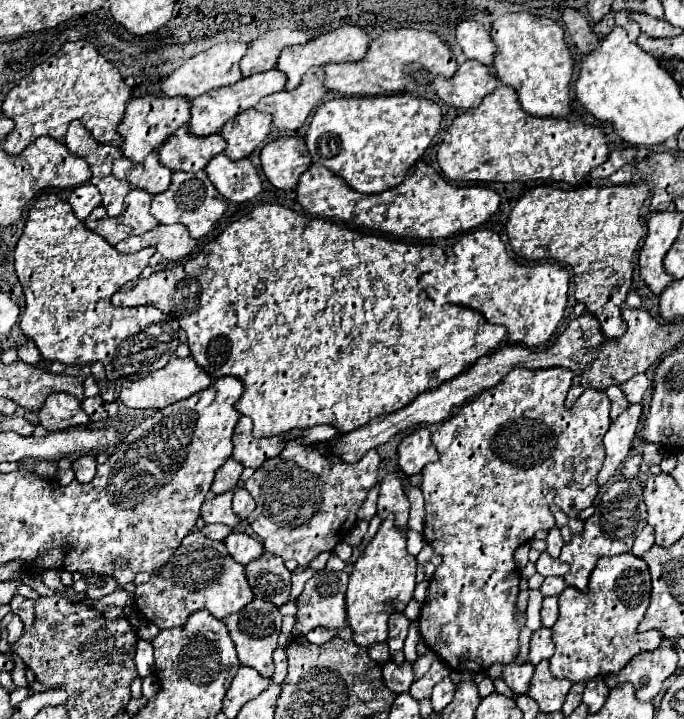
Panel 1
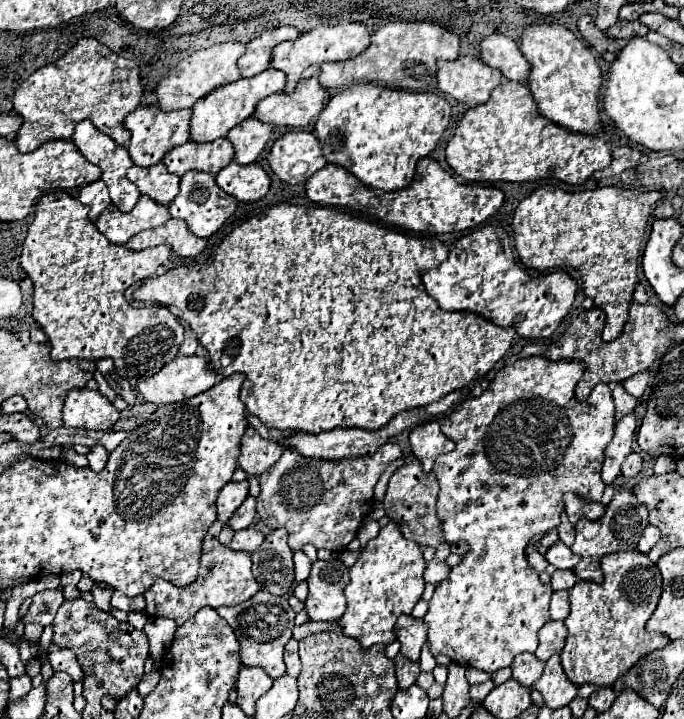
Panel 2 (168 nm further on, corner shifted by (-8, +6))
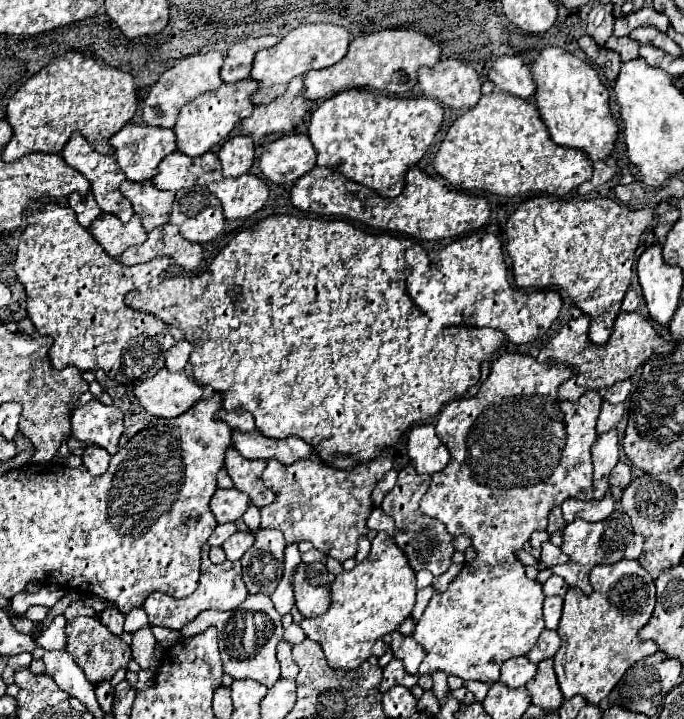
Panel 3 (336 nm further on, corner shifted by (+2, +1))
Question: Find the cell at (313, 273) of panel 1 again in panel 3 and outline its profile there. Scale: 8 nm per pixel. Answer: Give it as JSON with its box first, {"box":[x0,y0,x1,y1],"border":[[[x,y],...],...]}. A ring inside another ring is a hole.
{"box":[144,214,502,470],"border":[[[292,214],[268,216],[254,226],[236,234],[228,246],[224,246],[218,256],[212,260],[208,270],[198,276],[176,276],[166,278],[158,288],[148,288],[144,292],[144,312],[154,314],[164,320],[168,326],[176,326],[184,332],[184,338],[192,342],[194,350],[190,354],[194,378],[200,384],[212,386],[216,392],[224,394],[226,410],[246,410],[254,416],[256,428],[268,438],[300,436],[312,446],[326,442],[326,450],[318,450],[322,462],[332,464],[334,468],[350,470],[358,462],[368,462],[376,456],[376,448],[392,446],[400,440],[412,422],[426,420],[442,410],[444,404],[462,396],[470,386],[480,378],[480,364],[492,356],[502,344],[502,332],[492,328],[468,328],[468,326],[430,326],[426,314],[414,306],[412,298],[406,294],[406,278],[414,268],[418,256],[426,256],[424,248],[410,238],[392,236],[392,234],[368,234],[360,228],[354,228],[344,220],[326,220],[326,218],[304,218]],[[352,454],[352,464],[334,464],[336,456]]]}

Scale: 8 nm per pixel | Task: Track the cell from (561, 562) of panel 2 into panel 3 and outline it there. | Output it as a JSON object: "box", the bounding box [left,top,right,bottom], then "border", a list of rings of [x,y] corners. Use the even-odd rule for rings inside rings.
{"box":[540,542,570,568],"border":[[[544,542],[544,544],[542,544],[542,556],[540,556],[540,562],[546,564],[548,568],[558,566],[558,564],[566,564],[568,560],[570,560],[570,558],[568,558],[558,546],[554,546],[552,542]]]}

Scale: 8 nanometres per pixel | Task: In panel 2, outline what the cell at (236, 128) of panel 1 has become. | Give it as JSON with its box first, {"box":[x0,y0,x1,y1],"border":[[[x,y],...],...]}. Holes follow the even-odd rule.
{"box":[226,117,272,165],"border":[[[250,117],[248,121],[242,121],[238,127],[234,127],[226,135],[236,151],[234,161],[238,165],[254,163],[258,159],[258,155],[262,153],[262,149],[266,147],[270,133],[272,133],[272,127],[256,121],[254,117]]]}

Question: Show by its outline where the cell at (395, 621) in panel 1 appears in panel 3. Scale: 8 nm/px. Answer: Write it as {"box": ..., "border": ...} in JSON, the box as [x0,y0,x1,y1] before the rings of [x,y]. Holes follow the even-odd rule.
{"box":[390,632,424,674],"border":[[[392,632],[390,638],[392,638],[390,648],[392,648],[394,656],[404,662],[404,668],[406,668],[410,674],[416,674],[420,662],[424,660],[424,650],[422,650],[422,646],[420,646],[418,642],[414,642],[412,636],[404,636],[404,634],[400,634],[400,632]]]}

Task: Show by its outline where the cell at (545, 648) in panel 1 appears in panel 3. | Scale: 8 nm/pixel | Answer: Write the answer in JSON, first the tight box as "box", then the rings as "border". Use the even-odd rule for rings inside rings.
{"box":[528,630,560,664],"border":[[[544,630],[538,638],[538,642],[534,644],[534,648],[528,652],[528,660],[534,664],[540,664],[546,658],[552,658],[560,648],[560,638],[558,632],[554,630]]]}

